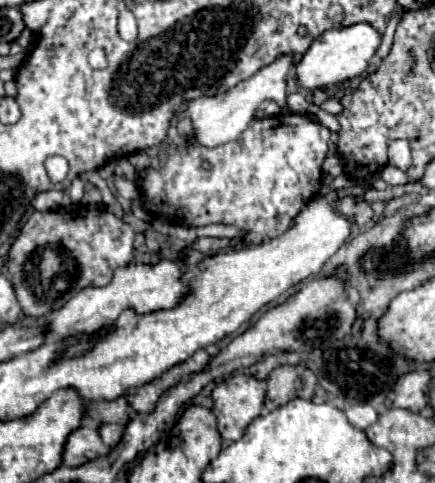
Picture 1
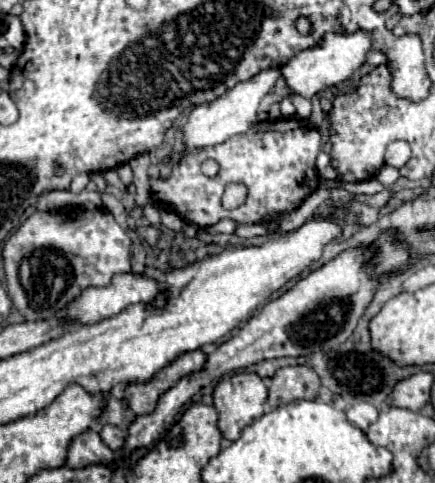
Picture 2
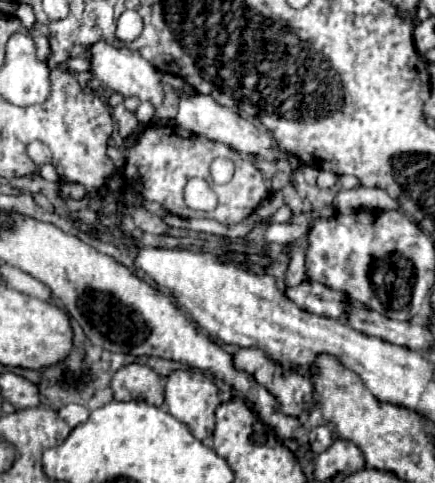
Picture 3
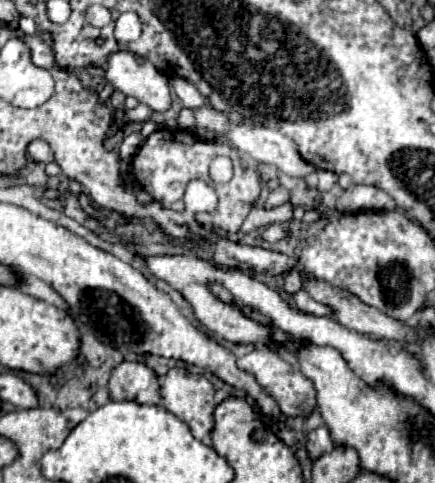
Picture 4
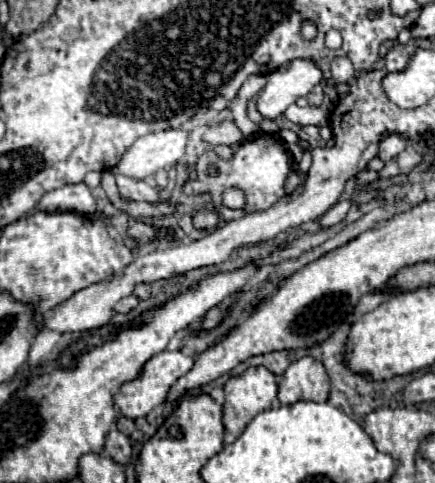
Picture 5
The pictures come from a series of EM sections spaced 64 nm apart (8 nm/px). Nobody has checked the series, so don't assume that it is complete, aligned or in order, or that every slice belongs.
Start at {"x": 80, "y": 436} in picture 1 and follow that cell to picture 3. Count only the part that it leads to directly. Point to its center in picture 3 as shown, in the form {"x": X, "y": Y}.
{"x": 344, "y": 458}

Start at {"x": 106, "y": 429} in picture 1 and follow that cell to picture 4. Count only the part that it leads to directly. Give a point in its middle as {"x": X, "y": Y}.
{"x": 318, "y": 442}

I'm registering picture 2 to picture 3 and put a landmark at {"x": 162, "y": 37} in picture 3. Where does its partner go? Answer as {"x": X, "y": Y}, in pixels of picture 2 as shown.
{"x": 272, "y": 37}

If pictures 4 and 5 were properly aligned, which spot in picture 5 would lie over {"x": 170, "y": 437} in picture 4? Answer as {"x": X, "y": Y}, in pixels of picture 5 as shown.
{"x": 264, "y": 437}

